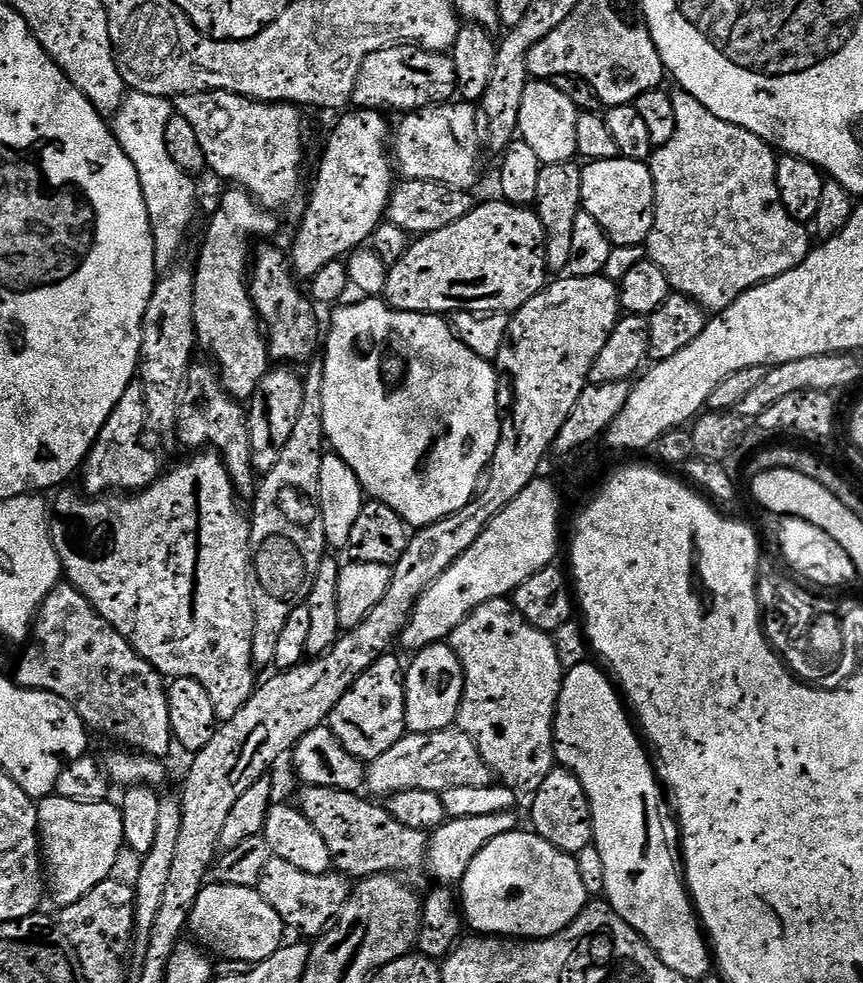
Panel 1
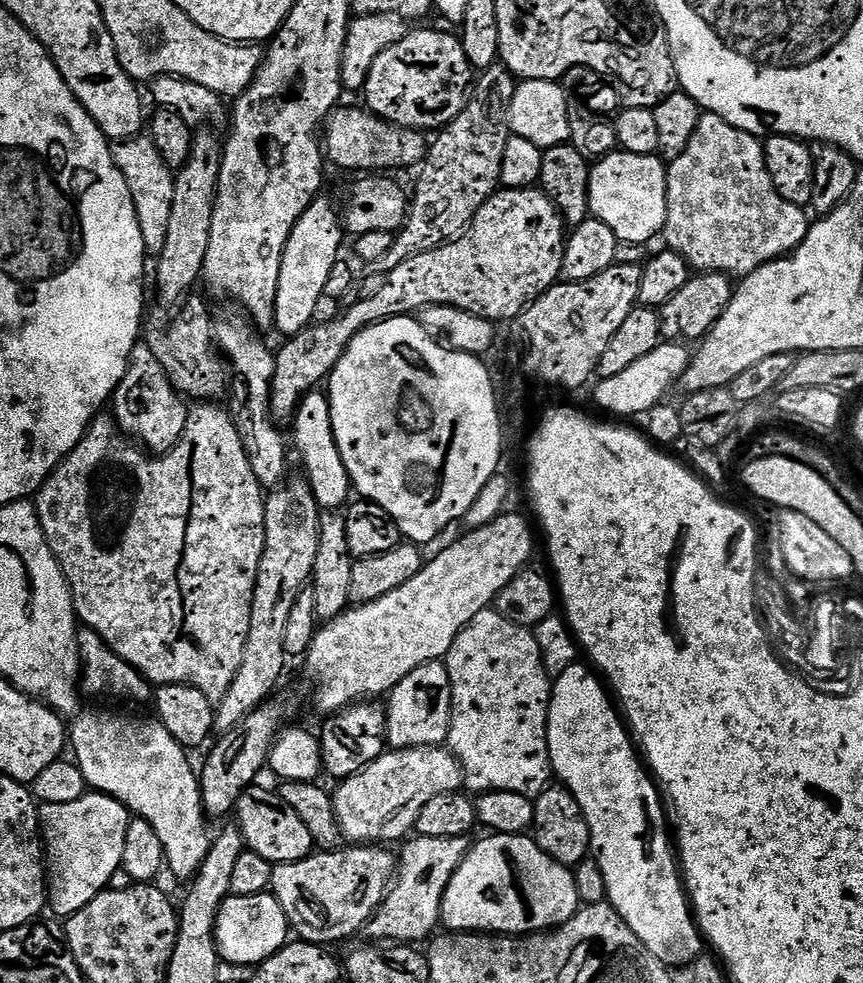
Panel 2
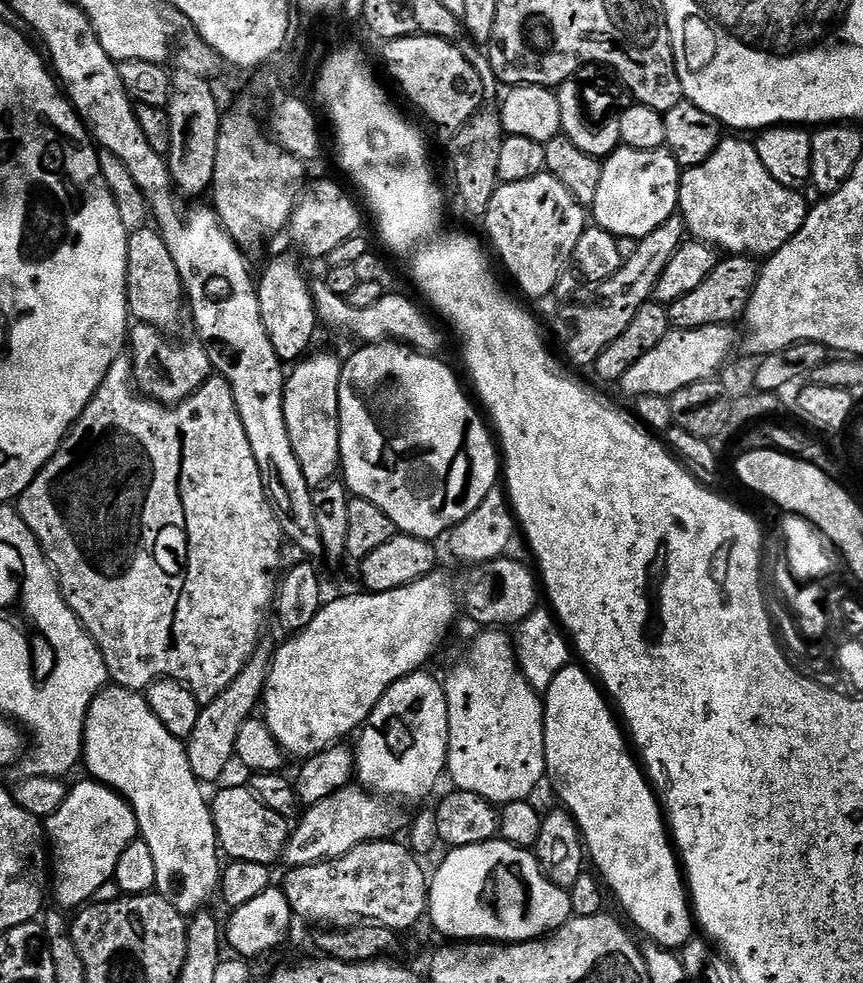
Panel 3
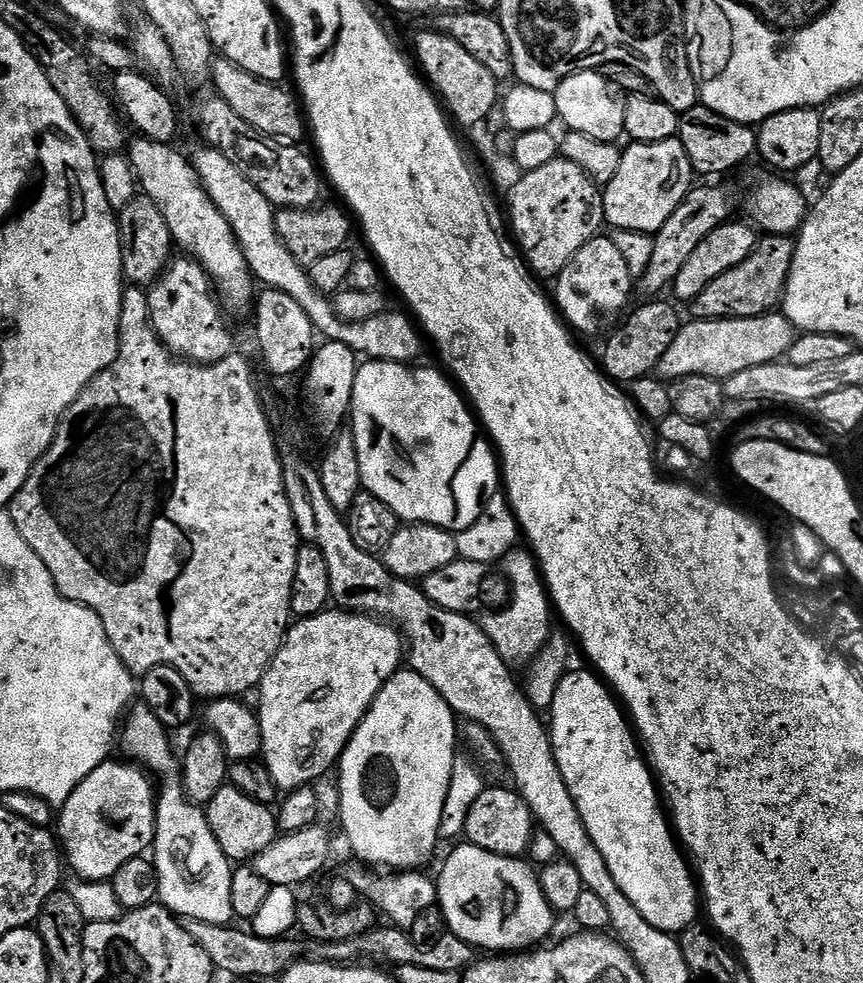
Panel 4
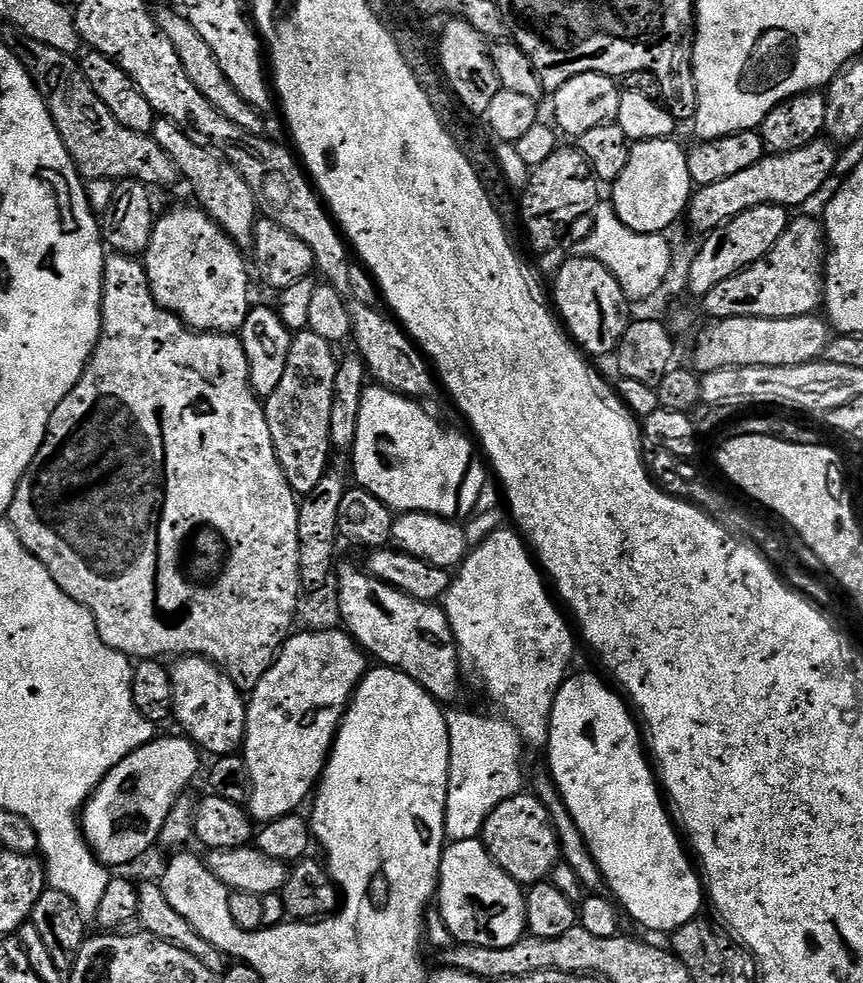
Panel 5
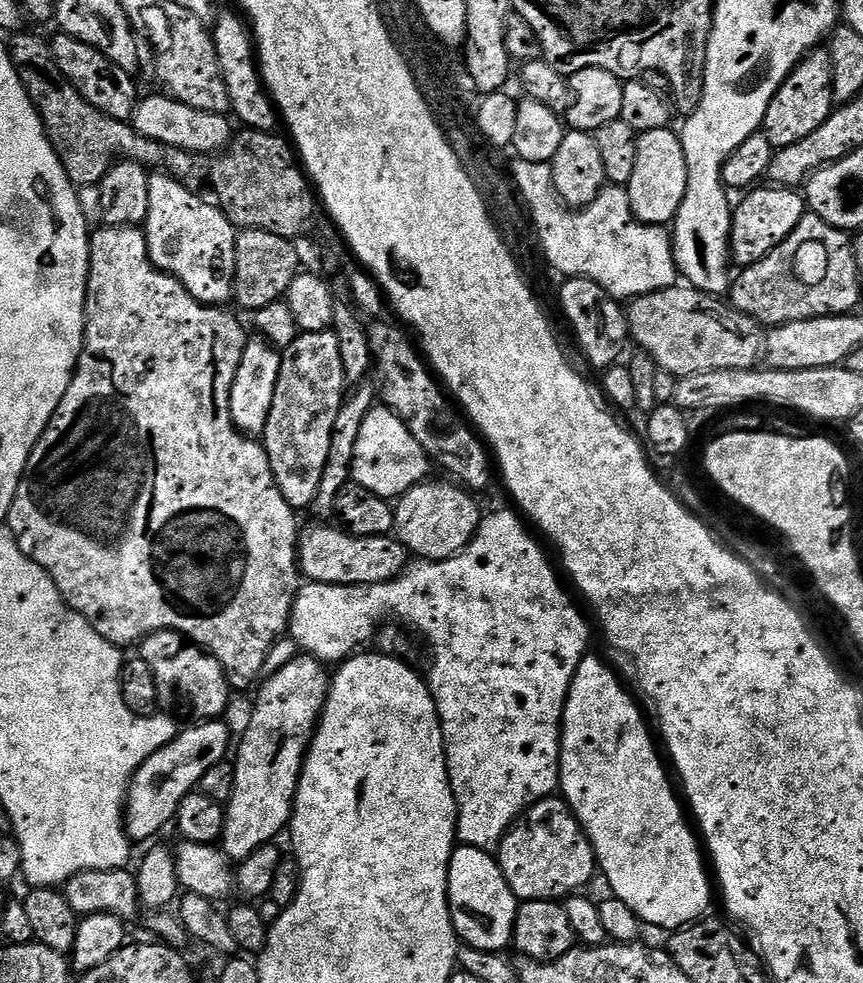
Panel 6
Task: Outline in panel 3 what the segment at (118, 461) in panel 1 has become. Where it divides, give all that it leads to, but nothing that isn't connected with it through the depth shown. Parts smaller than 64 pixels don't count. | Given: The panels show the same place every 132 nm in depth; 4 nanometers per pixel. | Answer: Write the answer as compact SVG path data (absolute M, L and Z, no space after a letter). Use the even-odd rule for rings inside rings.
M133 323L130 328L130 359L137 389L150 400L175 406L193 396L214 374L214 356L204 349L207 347L203 343L175 344L168 339L172 338L154 326Z

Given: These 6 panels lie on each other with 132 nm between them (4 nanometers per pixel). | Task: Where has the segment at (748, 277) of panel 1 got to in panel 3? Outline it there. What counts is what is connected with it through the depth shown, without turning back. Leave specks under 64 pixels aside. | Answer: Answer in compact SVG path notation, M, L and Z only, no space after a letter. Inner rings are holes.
M721 139L720 145L702 162L702 166L685 168L680 173L680 207L679 215L683 216L686 232L693 240L700 240L704 244L711 244L713 248L724 254L733 256L750 256L753 258L767 258L772 256L802 226L808 217L809 201L804 201L795 188L782 186L782 182L774 182L770 170L762 166L762 158L758 158L755 143L749 140Z

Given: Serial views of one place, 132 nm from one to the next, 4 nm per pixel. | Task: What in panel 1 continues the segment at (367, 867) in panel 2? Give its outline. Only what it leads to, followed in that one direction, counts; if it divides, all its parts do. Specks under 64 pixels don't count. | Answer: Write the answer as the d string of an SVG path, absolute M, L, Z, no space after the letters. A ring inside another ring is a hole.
M273 856L270 862L266 862L266 870L262 870L258 890L262 898L266 898L266 902L270 902L274 910L278 910L278 914L291 931L293 928L304 936L316 938L328 931L332 921L344 909L350 895L350 884L347 882L349 883L340 874L306 874L306 870L298 870L298 866L290 866L290 862Z

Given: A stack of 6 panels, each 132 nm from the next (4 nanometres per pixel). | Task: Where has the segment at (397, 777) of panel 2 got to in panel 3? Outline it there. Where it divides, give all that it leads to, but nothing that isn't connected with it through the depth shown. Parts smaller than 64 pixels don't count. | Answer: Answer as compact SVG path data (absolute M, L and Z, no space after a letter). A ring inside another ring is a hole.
M349 786L330 794L330 798L322 798L322 802L311 805L291 829L288 844L284 847L283 863L288 863L288 866L292 868L301 868L317 864L319 860L337 860L339 856L344 856L350 850L357 848L359 844L395 837L397 835L395 832L404 824L404 816L398 809L391 808L388 804L391 803L385 802L381 797L360 786Z

